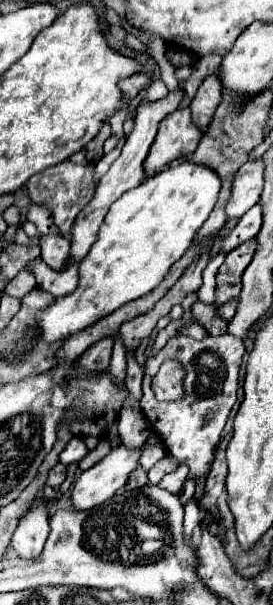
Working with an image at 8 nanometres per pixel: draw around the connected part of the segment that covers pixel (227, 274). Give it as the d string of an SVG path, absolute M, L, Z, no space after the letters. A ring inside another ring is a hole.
M257 239L241 243L237 249L229 251L223 265L217 271L217 303L223 305L229 299L237 299L241 293L241 275L251 263L257 249Z

